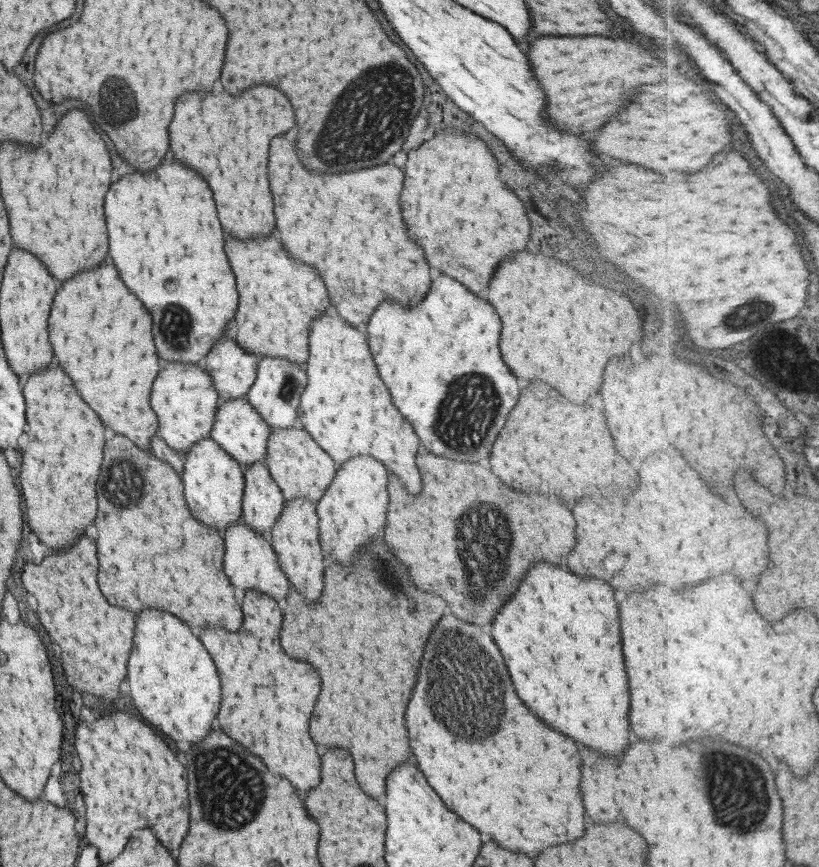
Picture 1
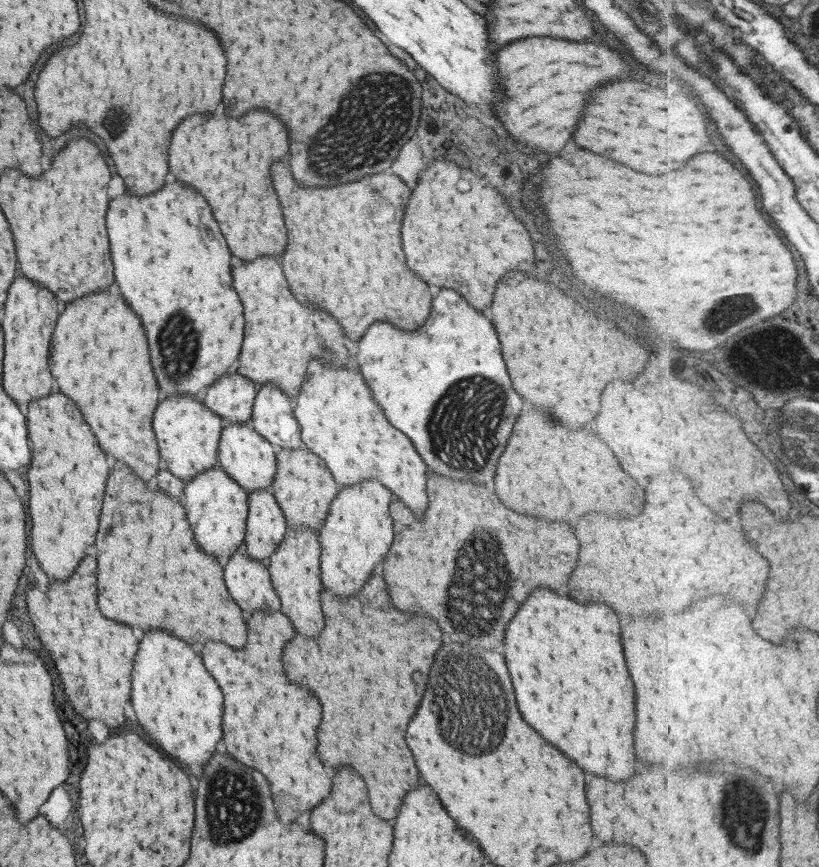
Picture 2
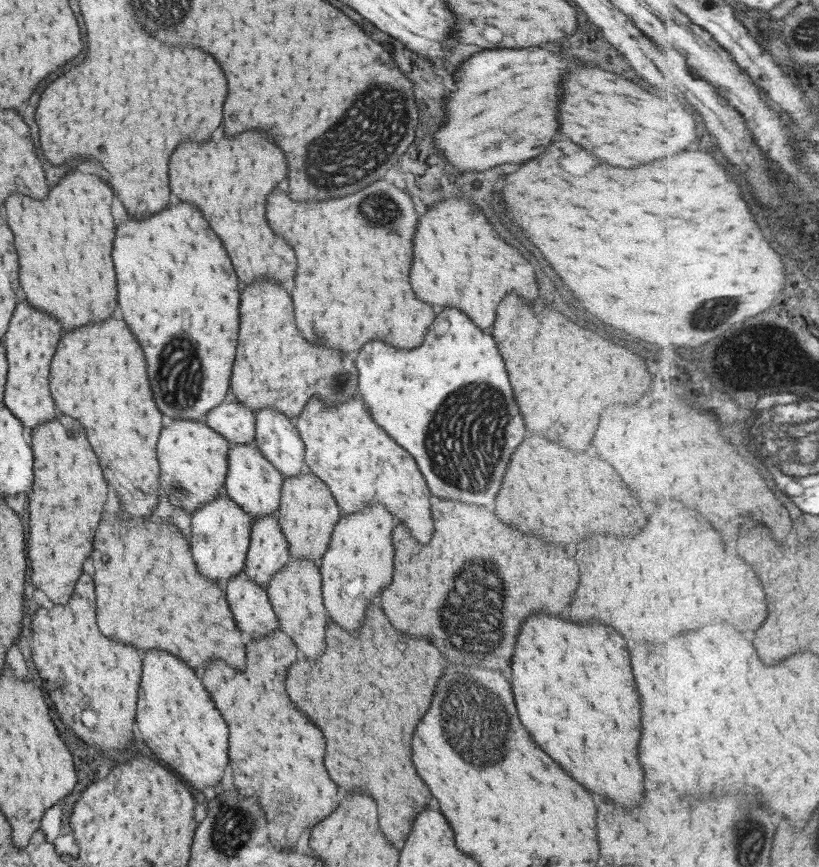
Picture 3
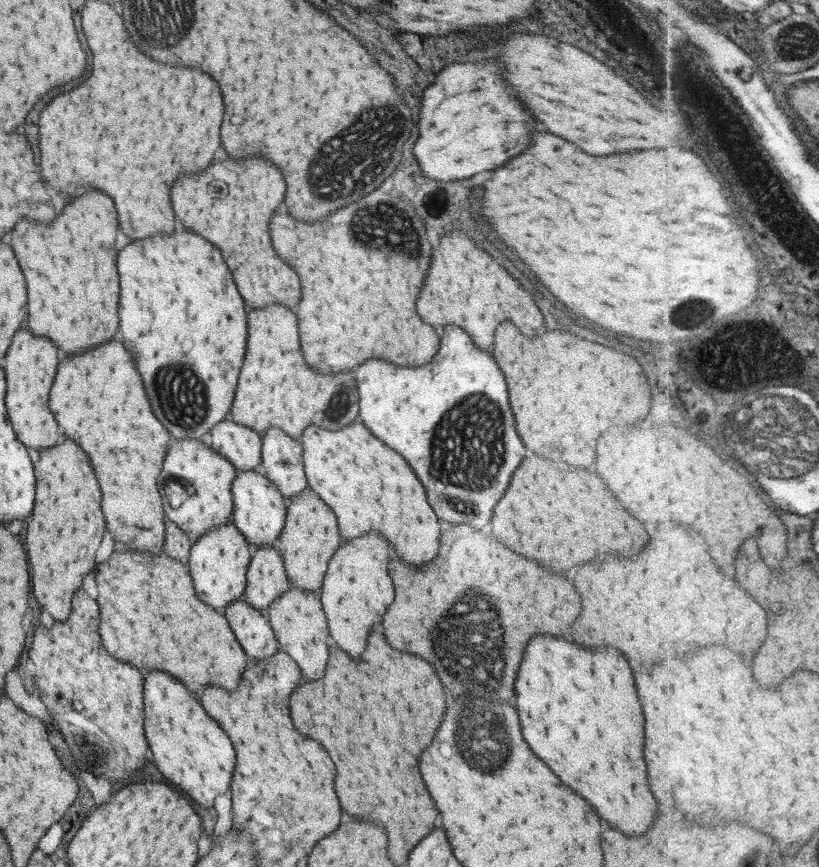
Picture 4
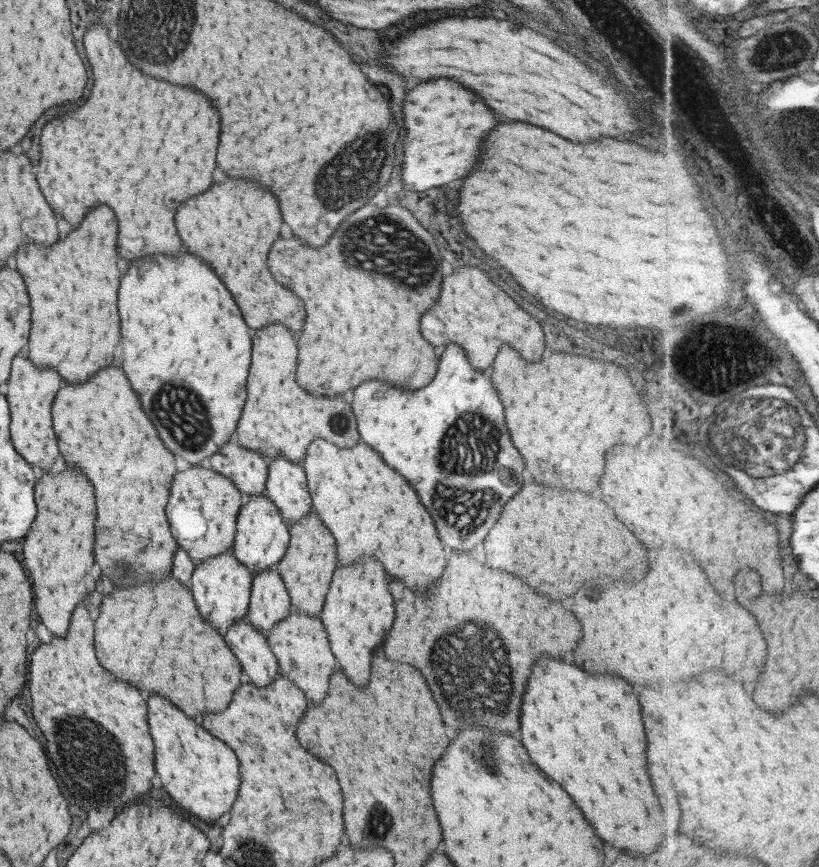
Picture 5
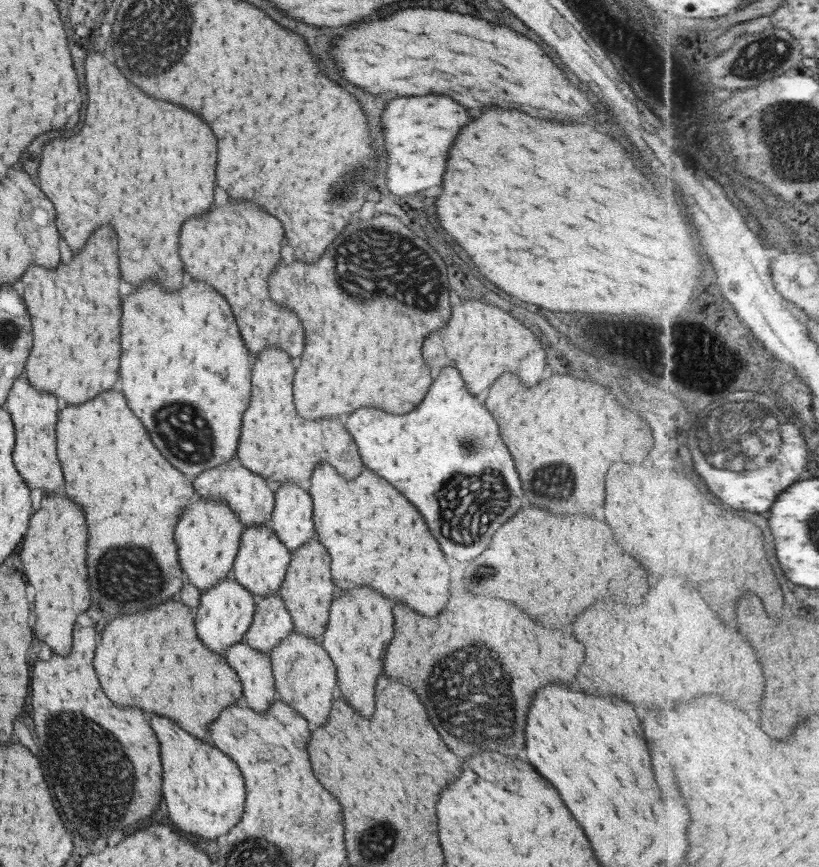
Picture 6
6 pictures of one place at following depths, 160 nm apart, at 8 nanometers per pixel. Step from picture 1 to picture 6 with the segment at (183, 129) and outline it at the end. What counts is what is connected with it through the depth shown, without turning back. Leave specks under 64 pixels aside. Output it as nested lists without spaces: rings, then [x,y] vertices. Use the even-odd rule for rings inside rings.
[[[227,202],[221,214],[219,208],[211,208],[201,218],[185,220],[179,232],[179,258],[191,278],[199,278],[225,298],[237,322],[239,336],[253,356],[267,346],[279,346],[291,358],[299,358],[303,352],[301,324],[295,314],[275,306],[267,294],[267,278],[279,260],[281,238],[283,228],[273,216],[247,202]]]

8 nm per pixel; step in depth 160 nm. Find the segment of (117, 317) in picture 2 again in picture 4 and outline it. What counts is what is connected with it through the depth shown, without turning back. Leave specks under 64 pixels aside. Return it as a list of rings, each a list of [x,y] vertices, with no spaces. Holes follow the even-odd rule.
[[[105,342],[89,352],[69,356],[57,366],[57,374],[49,392],[49,410],[55,416],[55,422],[63,430],[65,438],[71,438],[79,448],[89,456],[95,470],[95,478],[101,490],[101,510],[105,518],[105,528],[111,532],[137,530],[137,534],[113,534],[115,542],[123,542],[125,548],[149,550],[149,554],[159,554],[163,550],[163,510],[161,498],[157,492],[157,474],[161,470],[163,454],[167,450],[169,434],[155,420],[147,398],[141,388],[139,374],[119,342]]]

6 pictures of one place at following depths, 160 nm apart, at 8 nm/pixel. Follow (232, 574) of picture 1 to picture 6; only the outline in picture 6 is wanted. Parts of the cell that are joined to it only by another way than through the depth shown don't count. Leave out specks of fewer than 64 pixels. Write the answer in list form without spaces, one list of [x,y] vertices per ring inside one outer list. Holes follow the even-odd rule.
[[[240,640],[226,648],[225,660],[241,682],[247,706],[253,712],[265,712],[277,696],[267,653],[253,650]]]

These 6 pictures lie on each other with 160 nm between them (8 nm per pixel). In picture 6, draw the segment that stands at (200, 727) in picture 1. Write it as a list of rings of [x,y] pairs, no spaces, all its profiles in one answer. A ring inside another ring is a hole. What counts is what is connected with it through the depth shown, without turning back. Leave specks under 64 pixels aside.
[[[151,716],[149,726],[159,740],[163,768],[161,794],[171,824],[185,834],[195,834],[197,838],[207,840],[227,834],[229,828],[239,822],[245,800],[245,788],[237,766],[223,752],[185,734],[167,718]]]

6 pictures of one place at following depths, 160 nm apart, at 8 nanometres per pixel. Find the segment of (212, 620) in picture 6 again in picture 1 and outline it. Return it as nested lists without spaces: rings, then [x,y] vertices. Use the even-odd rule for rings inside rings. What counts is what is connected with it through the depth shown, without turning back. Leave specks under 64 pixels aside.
[[[210,437],[198,440],[184,453],[183,458],[180,479],[187,508],[191,510],[191,514],[195,514],[195,518],[199,518],[199,522],[203,522],[209,528],[215,528],[219,532],[219,536],[224,538],[226,528],[241,518],[243,469]]]

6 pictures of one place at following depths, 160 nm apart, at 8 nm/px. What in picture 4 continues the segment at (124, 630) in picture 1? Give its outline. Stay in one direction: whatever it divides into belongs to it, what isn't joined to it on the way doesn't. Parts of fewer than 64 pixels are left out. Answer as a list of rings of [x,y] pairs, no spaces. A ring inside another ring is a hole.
[[[77,590],[71,600],[71,614],[67,622],[55,622],[49,630],[43,626],[35,628],[33,648],[29,648],[29,660],[33,664],[33,676],[41,686],[41,702],[47,708],[47,730],[59,730],[67,744],[79,746],[79,754],[87,758],[93,768],[87,768],[91,774],[99,774],[111,784],[123,780],[129,782],[135,774],[141,772],[147,752],[147,742],[143,738],[143,696],[141,696],[141,674],[111,658],[99,644],[97,636],[97,604],[87,598],[83,590]]]

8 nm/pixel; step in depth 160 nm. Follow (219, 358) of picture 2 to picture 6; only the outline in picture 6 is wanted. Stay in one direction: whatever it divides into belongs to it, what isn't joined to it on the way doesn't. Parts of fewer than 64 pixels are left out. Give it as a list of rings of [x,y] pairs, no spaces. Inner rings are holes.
[[[189,282],[179,292],[141,286],[121,304],[121,392],[129,410],[145,426],[153,446],[185,476],[227,462],[236,454],[240,422],[249,402],[249,356],[237,334],[227,302],[203,282]]]

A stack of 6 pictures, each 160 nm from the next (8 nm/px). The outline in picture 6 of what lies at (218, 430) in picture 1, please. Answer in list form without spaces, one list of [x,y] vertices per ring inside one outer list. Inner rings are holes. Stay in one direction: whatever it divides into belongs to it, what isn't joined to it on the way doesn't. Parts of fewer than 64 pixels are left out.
[[[254,524],[243,529],[238,549],[232,562],[231,575],[253,598],[266,596],[278,592],[288,562],[290,552],[284,548],[283,543],[274,535],[269,524]]]

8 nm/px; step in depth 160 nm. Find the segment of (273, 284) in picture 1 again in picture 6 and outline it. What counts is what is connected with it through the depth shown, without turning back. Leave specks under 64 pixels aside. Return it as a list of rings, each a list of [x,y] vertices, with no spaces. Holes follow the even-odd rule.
[[[263,350],[251,370],[251,398],[249,398],[249,406],[243,411],[240,422],[240,435],[238,438],[235,457],[241,466],[245,466],[253,474],[258,474],[270,487],[272,491],[280,486],[280,482],[288,480],[294,482],[301,488],[307,488],[307,482],[311,478],[311,472],[320,464],[327,462],[329,466],[335,468],[337,474],[341,474],[343,478],[355,478],[361,472],[361,462],[355,450],[355,444],[351,440],[351,436],[343,430],[341,422],[337,418],[333,420],[315,420],[309,422],[306,418],[301,418],[297,410],[293,408],[293,399],[291,396],[291,380],[293,380],[293,366],[287,354],[283,354],[281,350]]]

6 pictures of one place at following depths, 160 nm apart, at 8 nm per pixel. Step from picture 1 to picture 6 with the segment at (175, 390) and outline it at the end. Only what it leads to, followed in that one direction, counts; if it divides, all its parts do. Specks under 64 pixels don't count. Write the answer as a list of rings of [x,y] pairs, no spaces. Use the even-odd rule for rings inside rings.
[[[194,495],[179,515],[175,526],[177,560],[183,575],[201,593],[231,573],[244,526],[224,502],[218,498],[202,498],[202,495]]]

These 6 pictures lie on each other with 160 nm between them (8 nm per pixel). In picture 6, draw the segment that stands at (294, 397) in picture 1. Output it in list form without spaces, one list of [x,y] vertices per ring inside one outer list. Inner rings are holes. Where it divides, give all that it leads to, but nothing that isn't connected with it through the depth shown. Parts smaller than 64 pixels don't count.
[[[284,480],[276,487],[269,526],[290,554],[315,536],[311,498],[294,482]]]

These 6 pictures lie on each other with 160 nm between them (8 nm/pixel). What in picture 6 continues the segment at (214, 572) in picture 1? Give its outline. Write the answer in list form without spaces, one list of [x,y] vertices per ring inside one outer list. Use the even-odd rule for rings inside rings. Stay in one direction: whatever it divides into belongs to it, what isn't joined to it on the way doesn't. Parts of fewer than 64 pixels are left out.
[[[173,602],[111,620],[101,632],[93,668],[103,694],[115,706],[135,706],[141,712],[171,718],[175,724],[179,722],[179,728],[201,740],[205,740],[207,724],[219,716],[221,708],[235,704],[241,696],[235,672],[197,640],[189,608]]]

